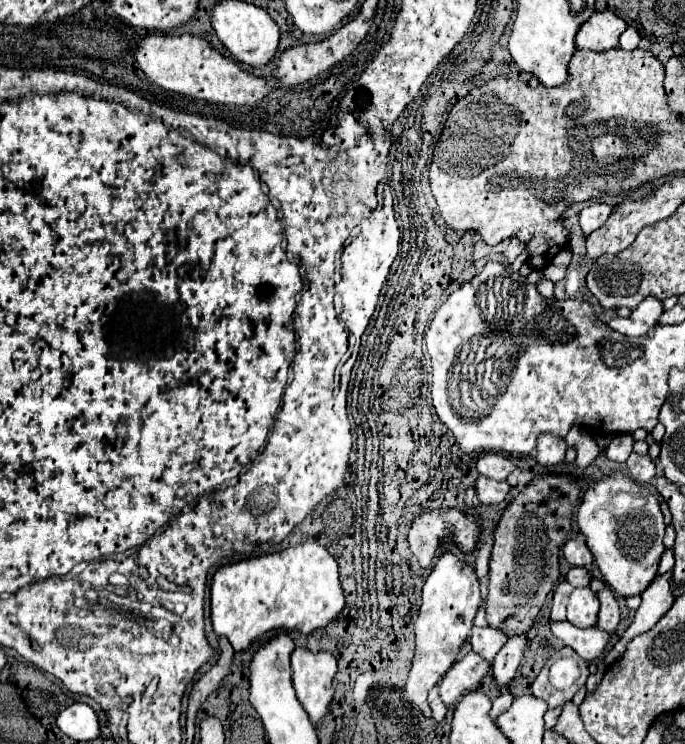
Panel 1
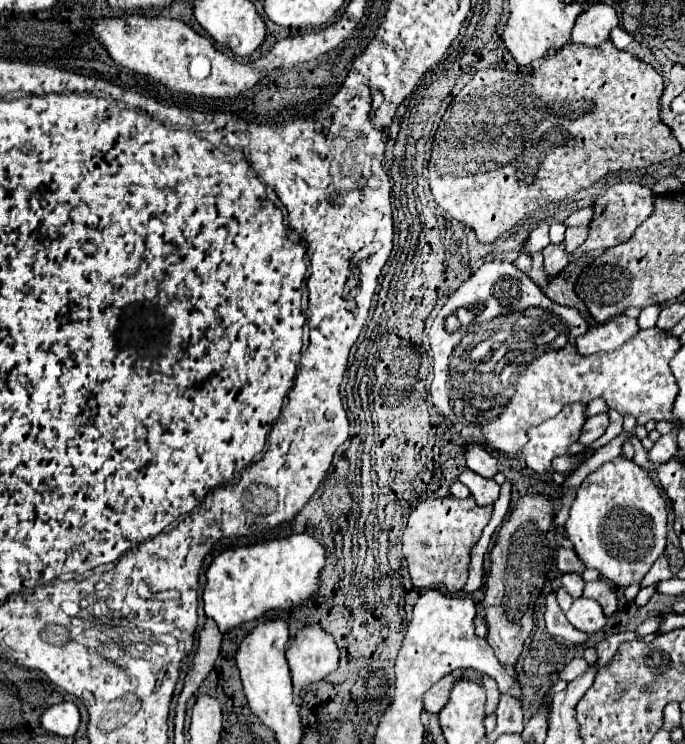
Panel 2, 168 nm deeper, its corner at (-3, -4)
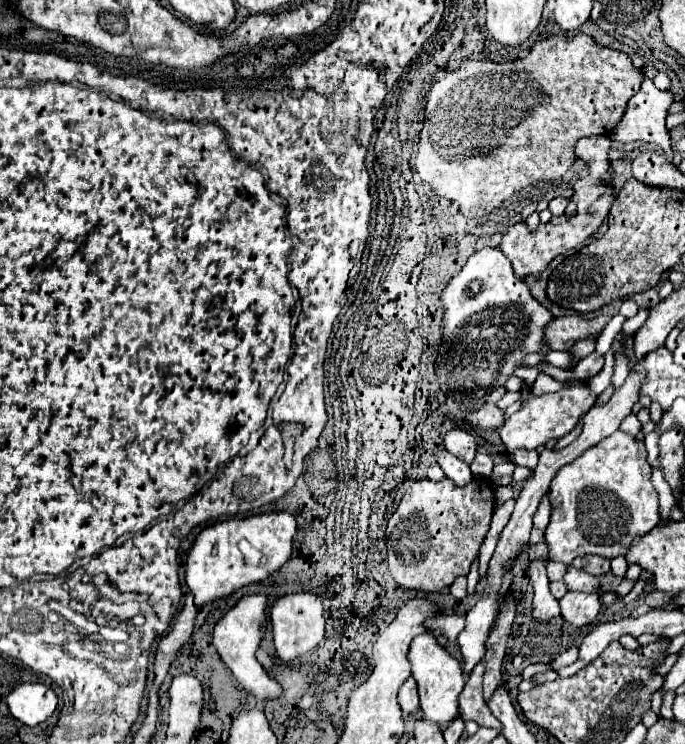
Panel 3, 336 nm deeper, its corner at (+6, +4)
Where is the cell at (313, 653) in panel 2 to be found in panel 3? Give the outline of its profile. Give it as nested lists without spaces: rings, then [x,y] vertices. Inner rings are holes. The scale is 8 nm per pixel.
[[[309,592],[287,594],[273,604],[271,624],[273,624],[273,640],[275,640],[277,656],[283,662],[293,662],[295,658],[311,652],[323,640],[323,636],[325,636],[323,604],[317,594],[309,594]]]

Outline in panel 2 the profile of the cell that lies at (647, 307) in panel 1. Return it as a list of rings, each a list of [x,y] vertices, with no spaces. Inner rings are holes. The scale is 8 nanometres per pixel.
[[[624,314],[614,316],[610,322],[590,326],[590,332],[578,336],[574,342],[578,348],[578,354],[590,356],[596,352],[612,352],[620,348],[624,342],[628,342],[638,332],[638,324],[634,318],[628,318]]]

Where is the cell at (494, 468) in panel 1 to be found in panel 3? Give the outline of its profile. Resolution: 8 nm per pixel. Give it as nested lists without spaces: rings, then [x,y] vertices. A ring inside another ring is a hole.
[[[455,428],[455,430],[451,430],[445,436],[445,448],[453,456],[457,456],[459,460],[463,460],[467,464],[471,464],[475,460],[475,454],[477,454],[477,442],[475,442],[475,438],[469,432],[461,430],[461,428]]]

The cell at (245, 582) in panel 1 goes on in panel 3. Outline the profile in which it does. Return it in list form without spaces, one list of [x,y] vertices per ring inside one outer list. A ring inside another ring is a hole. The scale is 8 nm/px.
[[[273,512],[273,514],[261,514],[251,518],[231,518],[217,522],[209,528],[205,528],[193,548],[187,556],[185,566],[185,582],[189,590],[195,596],[195,606],[205,606],[213,600],[227,598],[233,592],[237,592],[243,586],[259,584],[285,566],[295,550],[295,534],[297,534],[297,522],[287,512]],[[247,540],[253,548],[261,552],[261,558],[257,562],[247,562],[243,552],[239,550],[239,542]]]

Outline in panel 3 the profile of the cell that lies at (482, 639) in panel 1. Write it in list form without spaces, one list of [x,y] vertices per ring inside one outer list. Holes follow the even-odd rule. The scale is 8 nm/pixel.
[[[471,672],[461,692],[461,710],[465,720],[475,720],[479,726],[501,728],[501,722],[491,714],[483,700],[483,672]]]

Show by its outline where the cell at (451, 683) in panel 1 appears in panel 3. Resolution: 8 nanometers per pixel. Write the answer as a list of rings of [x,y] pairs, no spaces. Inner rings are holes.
[[[409,678],[401,690],[399,690],[399,704],[403,714],[413,714],[419,710],[419,692],[417,692],[417,682]]]

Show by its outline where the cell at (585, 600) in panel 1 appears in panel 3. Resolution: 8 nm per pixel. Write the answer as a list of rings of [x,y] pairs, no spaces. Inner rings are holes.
[[[567,592],[559,600],[559,606],[561,606],[563,618],[573,626],[591,624],[601,610],[599,596],[583,594],[583,592]]]

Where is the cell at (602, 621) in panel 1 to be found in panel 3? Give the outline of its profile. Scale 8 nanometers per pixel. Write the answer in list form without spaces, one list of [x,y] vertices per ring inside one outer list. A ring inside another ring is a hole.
[[[569,566],[569,572],[565,574],[563,582],[567,584],[569,590],[579,590],[579,592],[589,592],[589,594],[599,594],[599,578],[583,572],[583,570],[575,570],[573,566]]]

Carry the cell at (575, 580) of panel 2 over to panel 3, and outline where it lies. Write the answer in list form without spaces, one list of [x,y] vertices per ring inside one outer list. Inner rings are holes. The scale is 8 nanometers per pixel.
[[[549,562],[547,564],[547,576],[551,582],[555,580],[563,580],[563,576],[567,574],[567,566],[561,564],[561,562]]]

